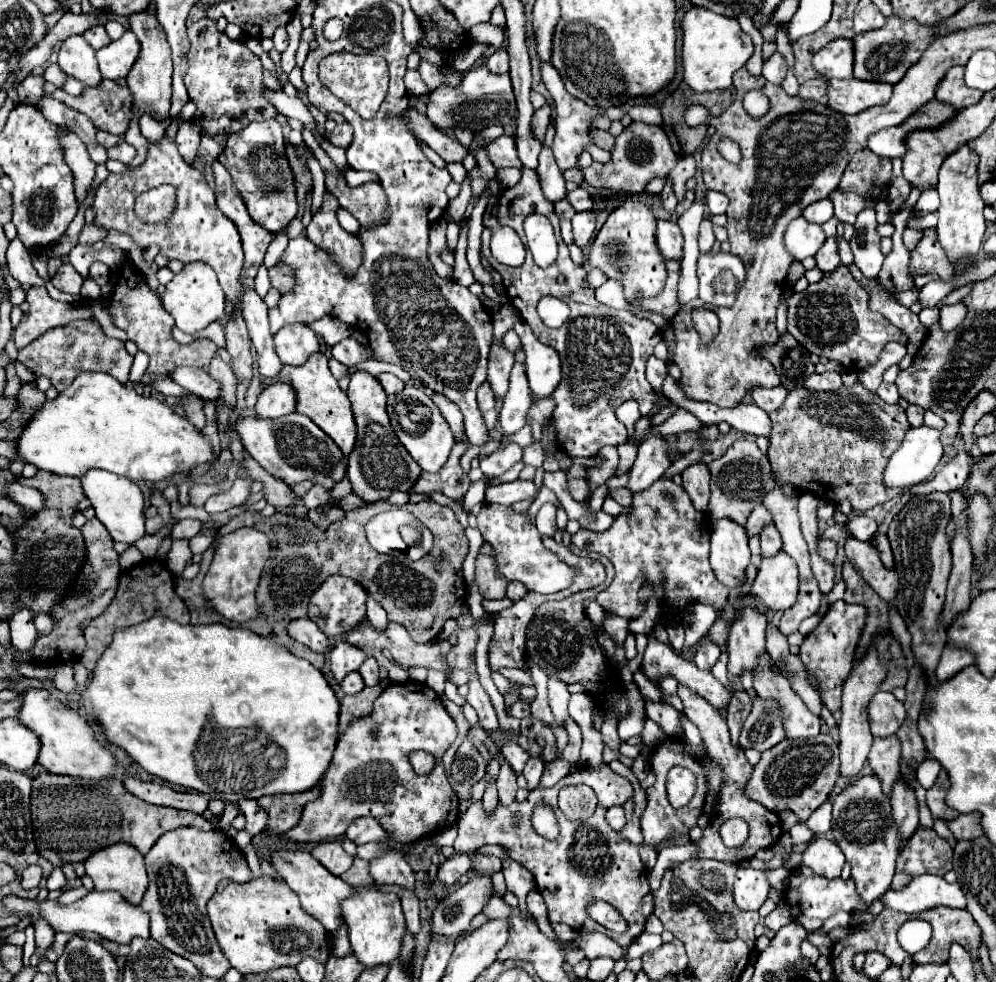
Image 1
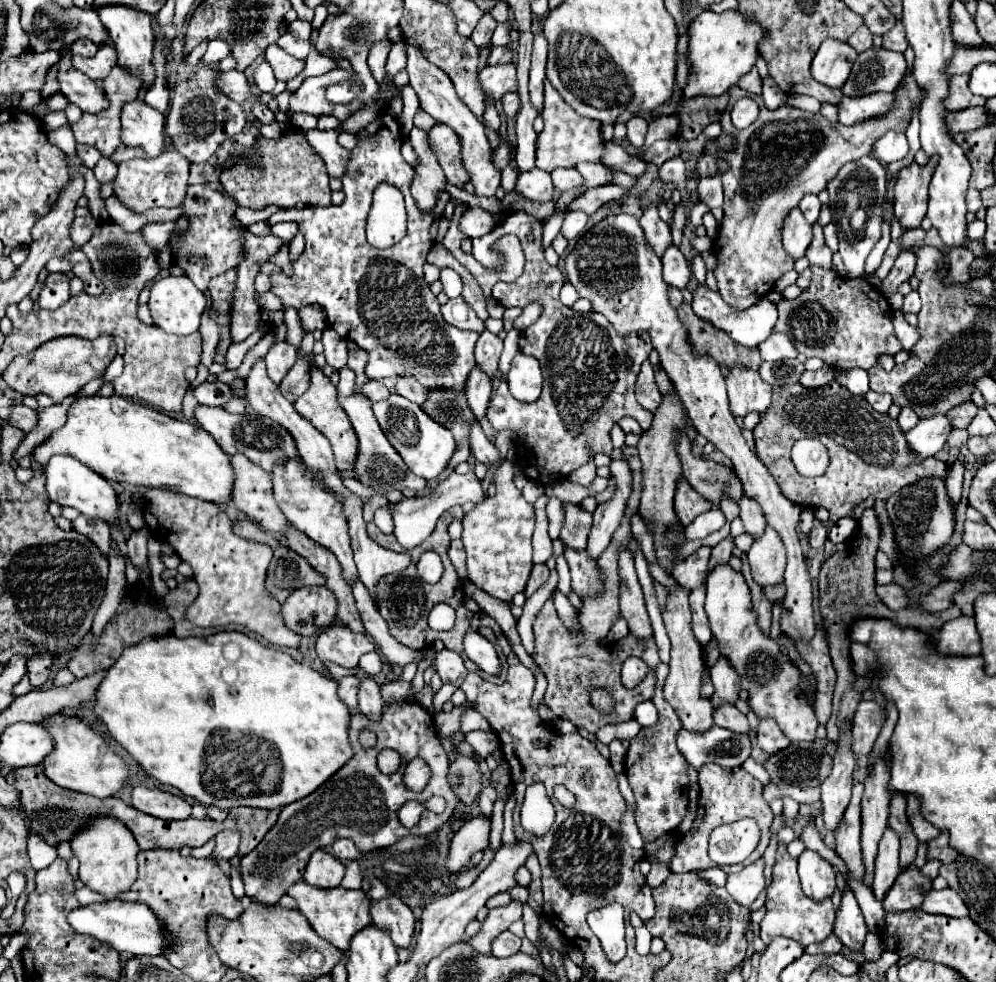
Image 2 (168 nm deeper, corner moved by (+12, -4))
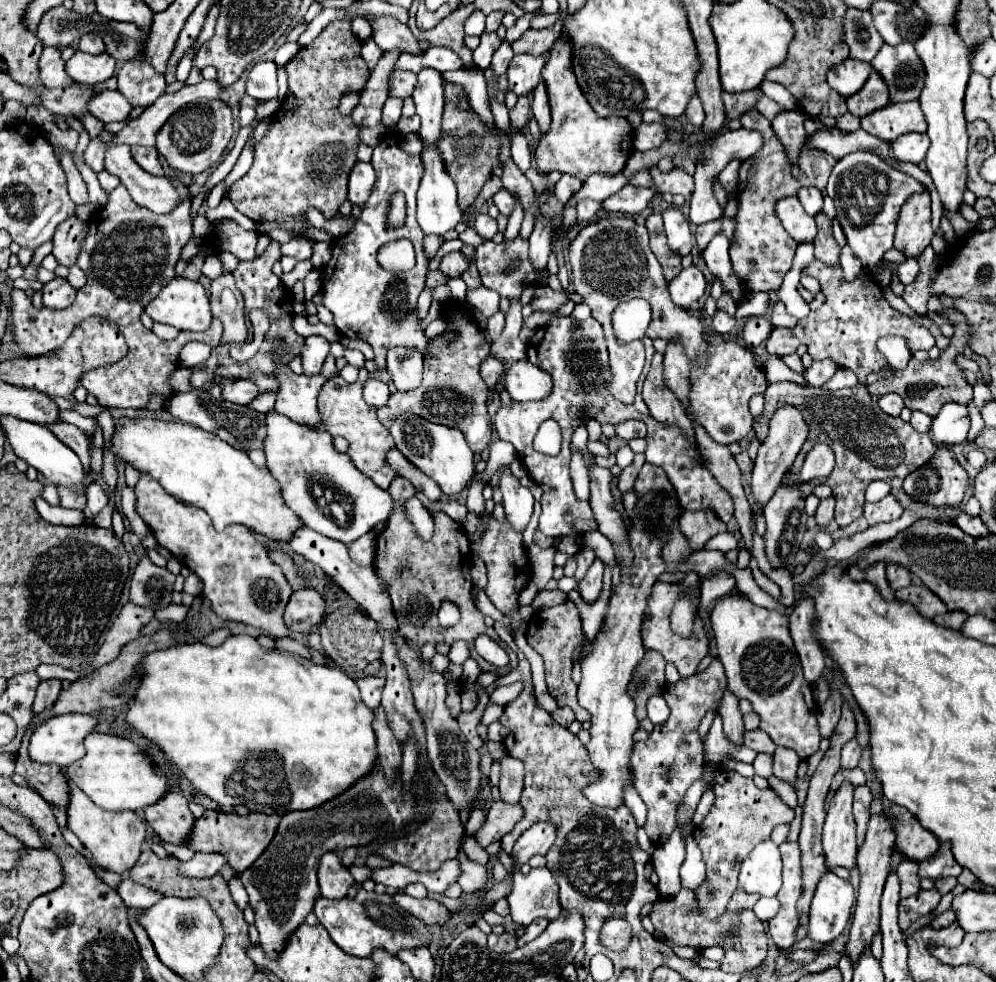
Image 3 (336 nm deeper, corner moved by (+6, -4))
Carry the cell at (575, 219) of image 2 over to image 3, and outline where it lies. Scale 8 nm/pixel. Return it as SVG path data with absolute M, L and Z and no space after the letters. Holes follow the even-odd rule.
M578 200L576 208L578 208L578 222L590 222L600 212L602 204L596 200Z

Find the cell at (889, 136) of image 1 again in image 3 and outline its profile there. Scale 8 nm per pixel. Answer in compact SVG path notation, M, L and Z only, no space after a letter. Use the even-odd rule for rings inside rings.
M906 134L892 142L894 156L900 162L920 164L928 152L928 136L926 134Z

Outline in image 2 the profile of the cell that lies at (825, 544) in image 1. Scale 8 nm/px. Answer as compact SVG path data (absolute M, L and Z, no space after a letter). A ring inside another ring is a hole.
M814 520L814 526L810 530L810 546L812 548L822 548L826 538L828 538L828 532L826 532L824 524L820 520Z

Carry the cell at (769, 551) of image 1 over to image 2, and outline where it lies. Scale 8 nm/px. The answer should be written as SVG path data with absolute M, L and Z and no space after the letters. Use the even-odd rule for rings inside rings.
M742 498L740 502L740 518L744 522L744 530L752 536L762 536L764 528L766 528L766 520L764 520L764 514L762 510L758 508L758 504L750 498Z

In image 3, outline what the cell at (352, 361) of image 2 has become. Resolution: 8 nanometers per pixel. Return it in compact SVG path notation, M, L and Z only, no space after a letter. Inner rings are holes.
M366 368L360 369L358 380L354 384L348 384L342 376L330 378L318 394L318 410L322 414L324 430L330 432L332 436L344 436L348 440L348 444L350 444L348 456L352 458L354 466L362 474L366 474L378 488L388 490L390 482L398 476L396 470L386 464L386 454L394 446L394 440L392 440L390 432L376 420L376 408L366 404L362 398L362 386L364 386L366 378L368 378Z

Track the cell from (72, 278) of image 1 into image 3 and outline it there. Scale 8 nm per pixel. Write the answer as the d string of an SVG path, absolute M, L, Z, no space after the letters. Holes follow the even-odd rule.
M54 278L52 282L42 286L42 294L44 294L44 306L62 310L72 304L76 290L68 284L66 278Z

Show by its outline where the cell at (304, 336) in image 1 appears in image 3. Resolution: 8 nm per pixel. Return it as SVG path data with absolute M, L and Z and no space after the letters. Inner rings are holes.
M288 366L276 368L276 376L280 380L278 398L274 410L278 414L288 416L290 420L308 426L322 428L320 412L316 408L316 396L327 379L322 374L316 376L298 376Z

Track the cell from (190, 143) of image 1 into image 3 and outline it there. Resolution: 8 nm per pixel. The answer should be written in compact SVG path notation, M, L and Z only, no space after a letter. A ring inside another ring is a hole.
M170 178L170 182L186 196L184 202L170 214L154 214L148 208L138 206L122 184L110 192L108 204L100 210L100 216L94 214L90 218L88 234L78 254L78 266L86 272L88 282L78 290L76 300L66 310L50 310L46 306L36 310L32 300L22 290L12 292L12 326L16 342L26 356L46 356L56 352L72 330L92 314L110 318L118 324L126 338L128 354L116 366L98 368L80 378L80 386L96 396L102 406L142 408L152 392L158 392L164 400L168 400L174 394L168 380L178 368L178 354L182 346L190 340L198 340L216 348L222 338L224 328L216 318L206 332L180 332L180 336L170 342L160 340L140 322L142 306L152 302L164 284L176 276L174 268L180 258L180 250L192 238L190 192L178 178Z

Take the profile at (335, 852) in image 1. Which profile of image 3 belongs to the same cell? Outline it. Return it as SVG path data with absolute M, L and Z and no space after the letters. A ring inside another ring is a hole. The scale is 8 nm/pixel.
M334 852L322 856L318 866L318 884L324 898L344 898L348 888L354 886L354 878L348 868L344 868Z

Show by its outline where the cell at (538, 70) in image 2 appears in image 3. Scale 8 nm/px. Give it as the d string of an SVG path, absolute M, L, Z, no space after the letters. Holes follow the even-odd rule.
M544 82L538 84L538 88L534 90L534 98L532 98L532 114L540 126L540 132L548 132L548 124L550 124L550 108L548 108L548 96L546 96L546 86Z

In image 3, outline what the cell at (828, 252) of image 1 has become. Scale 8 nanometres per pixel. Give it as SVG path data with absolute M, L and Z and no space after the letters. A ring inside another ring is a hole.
M818 212L816 224L818 224L818 234L814 238L814 256L824 264L832 266L840 258L840 246L832 236L832 222L824 212Z

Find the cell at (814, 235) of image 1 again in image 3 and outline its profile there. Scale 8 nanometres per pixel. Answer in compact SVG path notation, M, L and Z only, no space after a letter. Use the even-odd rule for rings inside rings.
M796 196L780 198L776 202L776 216L796 242L812 242L816 238L816 222L804 212Z

